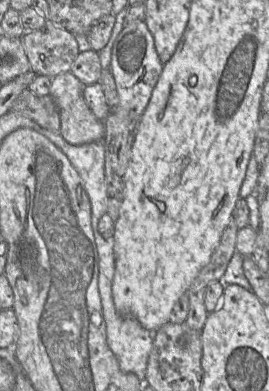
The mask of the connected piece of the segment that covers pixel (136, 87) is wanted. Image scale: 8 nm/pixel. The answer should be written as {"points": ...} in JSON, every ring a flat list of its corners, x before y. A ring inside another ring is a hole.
{"points":[[135,20,124,26,112,46,109,69,115,81,119,105,129,112,131,118,139,120,163,70,153,35,144,20]]}

